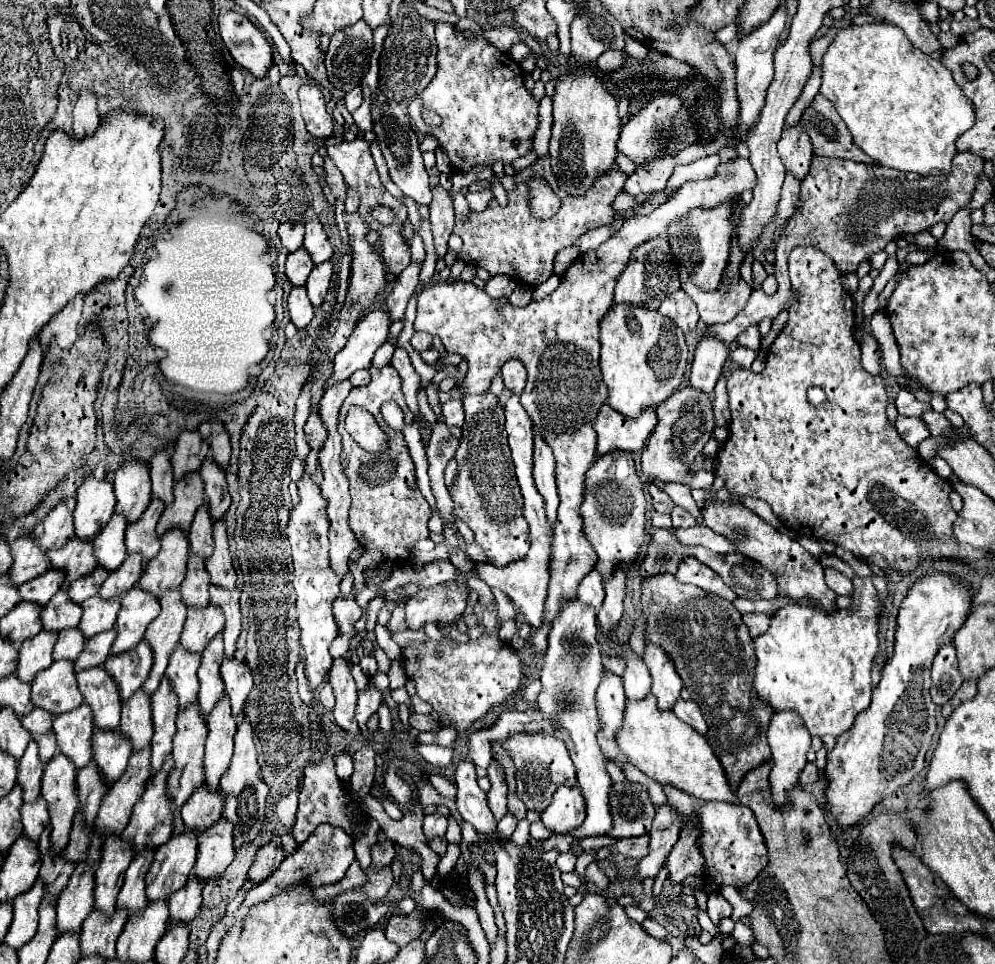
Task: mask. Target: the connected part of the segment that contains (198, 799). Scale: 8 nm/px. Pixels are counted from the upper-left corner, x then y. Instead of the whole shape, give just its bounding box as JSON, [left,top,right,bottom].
[181,787,223,831]

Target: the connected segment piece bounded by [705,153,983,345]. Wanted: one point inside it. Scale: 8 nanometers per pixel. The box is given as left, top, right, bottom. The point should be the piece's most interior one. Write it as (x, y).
(849, 210)

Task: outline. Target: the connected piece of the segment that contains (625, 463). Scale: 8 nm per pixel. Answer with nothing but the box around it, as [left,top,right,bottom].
[581,451,647,579]

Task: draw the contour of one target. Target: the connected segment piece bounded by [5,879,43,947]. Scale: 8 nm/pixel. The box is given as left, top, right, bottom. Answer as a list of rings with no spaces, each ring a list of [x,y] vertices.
[[[39,879],[35,881],[35,887],[27,891],[25,895],[19,895],[19,899],[13,901],[13,923],[9,933],[5,935],[5,943],[9,947],[23,947],[37,931],[37,909],[43,901],[43,883]]]

